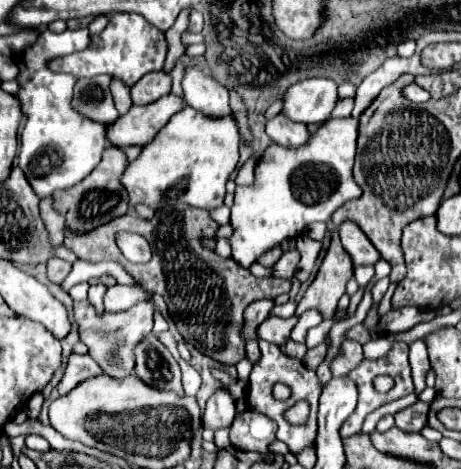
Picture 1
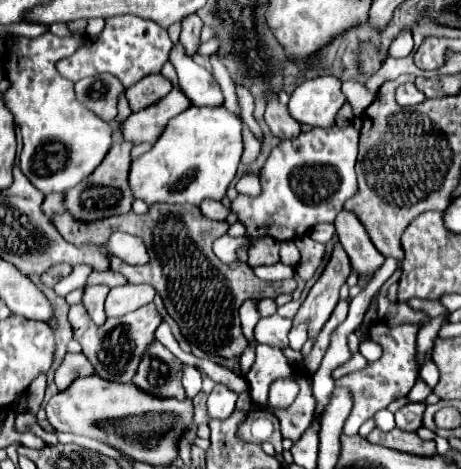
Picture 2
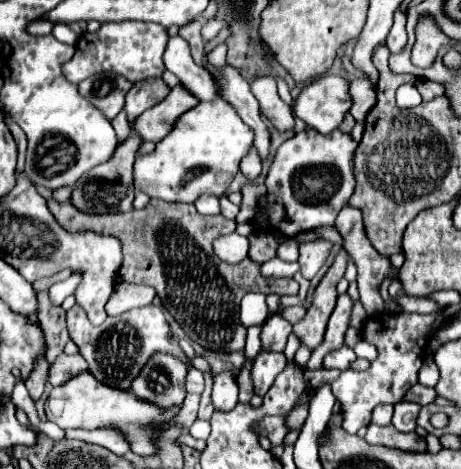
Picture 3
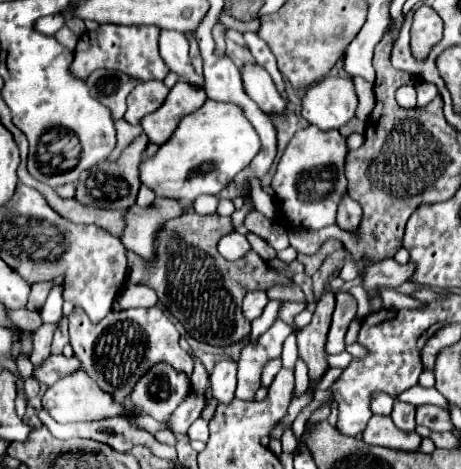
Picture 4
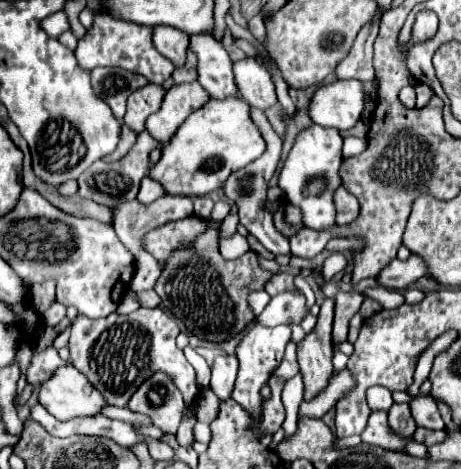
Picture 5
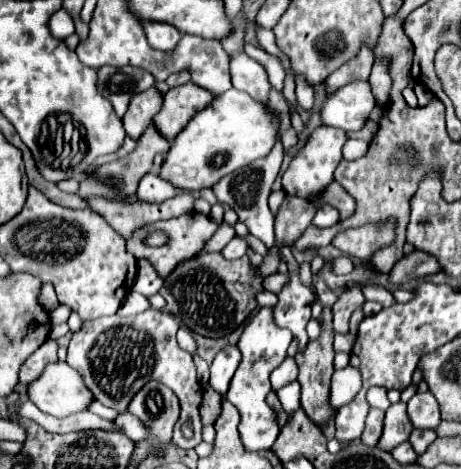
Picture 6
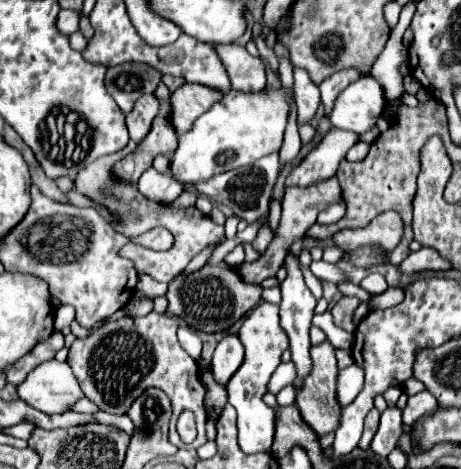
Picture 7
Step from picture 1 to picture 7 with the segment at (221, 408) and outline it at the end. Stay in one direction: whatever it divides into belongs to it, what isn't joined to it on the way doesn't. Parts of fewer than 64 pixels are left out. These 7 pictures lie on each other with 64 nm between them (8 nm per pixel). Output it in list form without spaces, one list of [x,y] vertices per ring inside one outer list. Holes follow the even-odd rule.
[[[226,334],[212,356],[212,372],[218,384],[226,386],[228,380],[234,376],[234,372],[240,368],[244,360],[244,346],[240,344],[238,334]]]

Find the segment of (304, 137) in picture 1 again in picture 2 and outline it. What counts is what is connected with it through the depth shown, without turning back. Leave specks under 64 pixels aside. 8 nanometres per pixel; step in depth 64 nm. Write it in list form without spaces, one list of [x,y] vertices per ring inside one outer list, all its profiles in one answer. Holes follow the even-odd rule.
[[[266,92],[266,112],[264,120],[270,126],[272,134],[278,138],[296,138],[302,132],[302,124],[292,120],[290,112],[286,106],[278,102],[278,96],[272,92]]]

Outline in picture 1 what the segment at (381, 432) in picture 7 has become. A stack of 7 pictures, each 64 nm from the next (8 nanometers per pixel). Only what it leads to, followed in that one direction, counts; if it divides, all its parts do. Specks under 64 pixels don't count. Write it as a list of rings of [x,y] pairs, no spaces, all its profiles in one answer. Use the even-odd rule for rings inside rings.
[[[416,402],[404,410],[400,410],[396,416],[396,426],[404,432],[420,432],[426,426],[428,420],[428,404]]]

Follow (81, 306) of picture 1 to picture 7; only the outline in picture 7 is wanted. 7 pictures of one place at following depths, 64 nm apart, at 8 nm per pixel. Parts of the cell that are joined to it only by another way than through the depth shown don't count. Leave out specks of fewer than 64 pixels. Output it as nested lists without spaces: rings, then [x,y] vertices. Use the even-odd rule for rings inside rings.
[[[150,312],[144,318],[122,318],[118,322],[106,324],[102,326],[96,334],[92,334],[90,338],[78,338],[72,346],[70,346],[70,366],[74,370],[74,376],[78,378],[78,384],[84,392],[84,396],[94,402],[100,410],[108,412],[108,414],[126,414],[128,408],[132,406],[132,402],[148,388],[160,388],[166,392],[166,396],[172,400],[172,418],[170,418],[170,432],[168,432],[168,440],[182,448],[182,450],[196,450],[198,446],[202,446],[206,442],[206,406],[204,406],[204,394],[206,388],[200,382],[200,368],[196,364],[196,360],[192,356],[188,356],[182,346],[178,344],[176,338],[176,330],[178,330],[178,320],[172,314],[156,314]],[[182,410],[192,410],[196,414],[196,424],[198,424],[198,438],[192,444],[184,444],[176,432],[176,420],[178,414]]]

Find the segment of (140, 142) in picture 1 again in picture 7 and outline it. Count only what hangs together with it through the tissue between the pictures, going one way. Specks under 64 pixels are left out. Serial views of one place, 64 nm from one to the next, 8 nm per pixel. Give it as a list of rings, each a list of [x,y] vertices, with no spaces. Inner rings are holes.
[[[186,82],[180,86],[172,96],[172,124],[178,134],[188,132],[192,128],[194,120],[202,116],[212,104],[220,102],[224,98],[224,92],[200,86],[200,84],[190,84]]]

